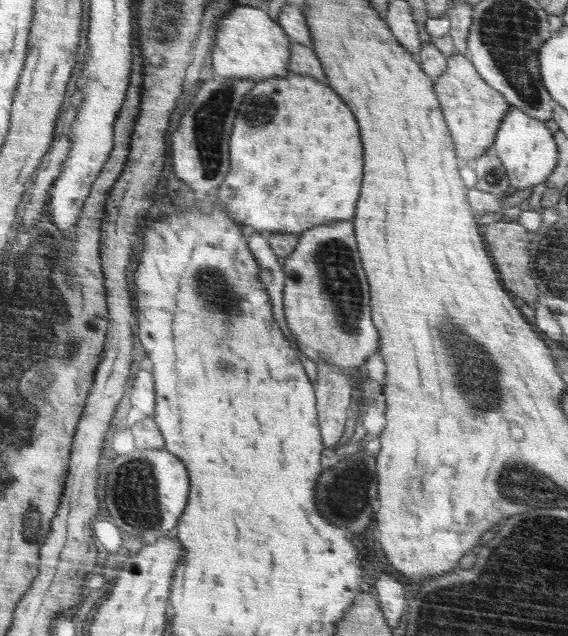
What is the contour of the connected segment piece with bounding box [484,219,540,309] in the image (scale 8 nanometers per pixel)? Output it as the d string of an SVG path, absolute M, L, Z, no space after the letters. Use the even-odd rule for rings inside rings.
M502 219L498 222L484 225L484 228L488 248L491 251L492 258L495 260L496 268L500 271L500 276L503 277L504 288L510 290L512 294L516 294L518 298L522 298L528 306L534 309L540 297L540 284L535 283L536 272L531 272L532 244L530 244L528 230L517 220L502 221ZM528 262L530 262L530 270L528 270Z

